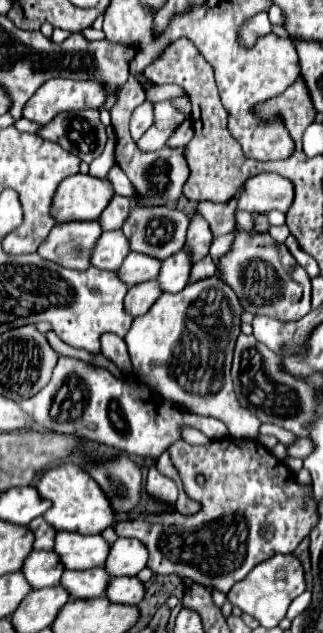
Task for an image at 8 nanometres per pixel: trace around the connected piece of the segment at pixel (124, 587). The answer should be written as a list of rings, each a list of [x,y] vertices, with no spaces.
[[[136,576],[112,578],[106,588],[106,596],[112,602],[120,602],[120,604],[138,604],[142,602],[144,594],[146,594],[146,588]]]

